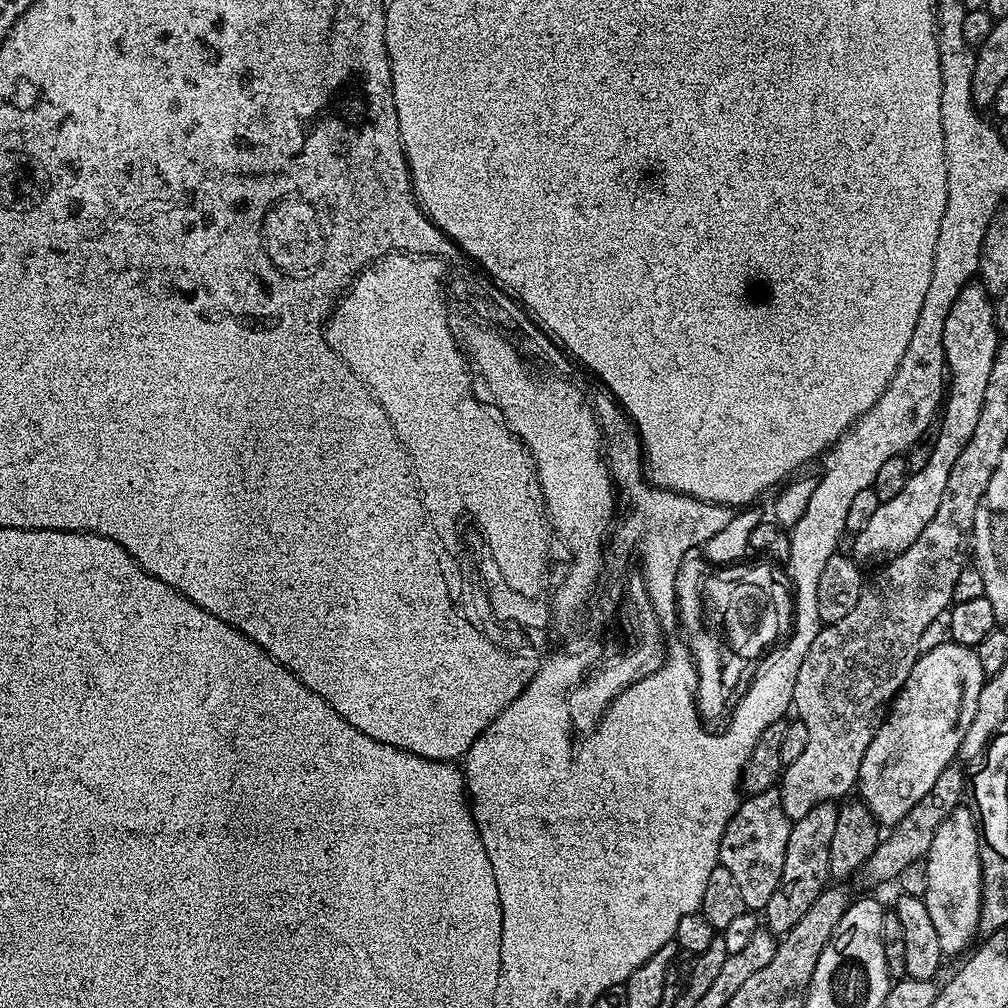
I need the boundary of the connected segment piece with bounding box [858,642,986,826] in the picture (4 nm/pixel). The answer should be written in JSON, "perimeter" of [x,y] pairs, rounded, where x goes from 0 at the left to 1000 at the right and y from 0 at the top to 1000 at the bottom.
{"perimeter":[[[941,637],[910,650],[903,665],[903,673],[899,673],[889,688],[888,694],[874,713],[863,740],[859,740],[859,749],[855,752],[851,775],[852,793],[861,801],[870,817],[890,817],[899,812],[899,808],[903,808],[903,804],[907,804],[907,800],[911,800],[911,796],[915,796],[915,792],[919,792],[919,788],[923,788],[923,784],[927,784],[931,768],[935,768],[935,764],[938,764],[949,753],[954,732],[958,732],[958,724],[962,724],[962,716],[966,716],[966,704],[970,704],[970,688],[974,688],[977,674],[974,657],[970,657],[967,643]]]}

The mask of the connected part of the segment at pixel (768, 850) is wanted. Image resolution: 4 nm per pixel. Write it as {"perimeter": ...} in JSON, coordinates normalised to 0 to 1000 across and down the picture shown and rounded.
{"perimeter":[[[770,782],[735,793],[714,832],[713,860],[724,863],[732,883],[736,883],[739,902],[756,903],[772,883],[776,871],[776,855],[780,851],[780,835],[787,814],[776,804],[776,792]]]}

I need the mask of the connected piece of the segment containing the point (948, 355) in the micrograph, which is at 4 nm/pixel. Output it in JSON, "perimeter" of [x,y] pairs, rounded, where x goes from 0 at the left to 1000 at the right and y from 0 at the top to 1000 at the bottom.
{"perimeter":[[[961,280],[942,304],[942,312],[938,312],[938,323],[935,323],[935,343],[938,369],[944,372],[944,378],[938,381],[938,396],[928,426],[930,429],[927,429],[927,446],[923,450],[923,458],[919,458],[915,466],[904,469],[895,487],[888,494],[873,499],[863,518],[859,518],[859,522],[848,529],[846,536],[849,537],[845,540],[843,551],[850,560],[876,562],[891,554],[891,550],[903,546],[911,530],[915,530],[923,514],[927,514],[935,498],[935,489],[938,487],[938,477],[942,475],[946,454],[954,450],[958,438],[962,438],[962,431],[966,431],[966,423],[970,423],[970,411],[974,407],[982,363],[986,363],[990,332],[983,301],[985,299],[979,288],[971,280]]]}

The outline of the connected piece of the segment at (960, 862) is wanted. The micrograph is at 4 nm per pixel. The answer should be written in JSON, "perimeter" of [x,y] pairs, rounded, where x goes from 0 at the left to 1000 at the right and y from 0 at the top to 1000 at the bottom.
{"perimeter":[[[971,822],[952,825],[952,833],[924,835],[920,855],[920,883],[917,898],[938,948],[954,943],[969,928],[970,907],[973,906],[973,853]]]}

